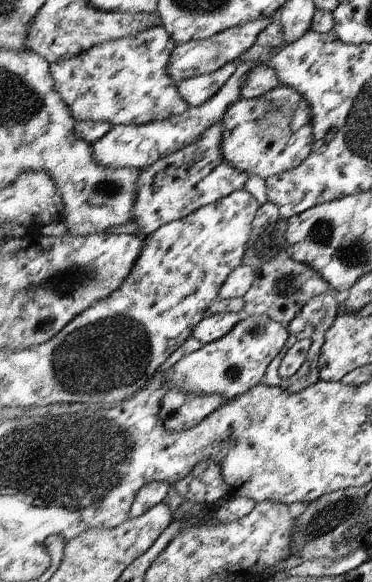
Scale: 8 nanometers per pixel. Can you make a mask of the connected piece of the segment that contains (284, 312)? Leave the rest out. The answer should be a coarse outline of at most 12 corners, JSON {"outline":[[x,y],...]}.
{"outline":[[260,205],[244,264],[257,271],[242,297],[250,316],[288,325],[332,291],[286,253],[287,220]]}

